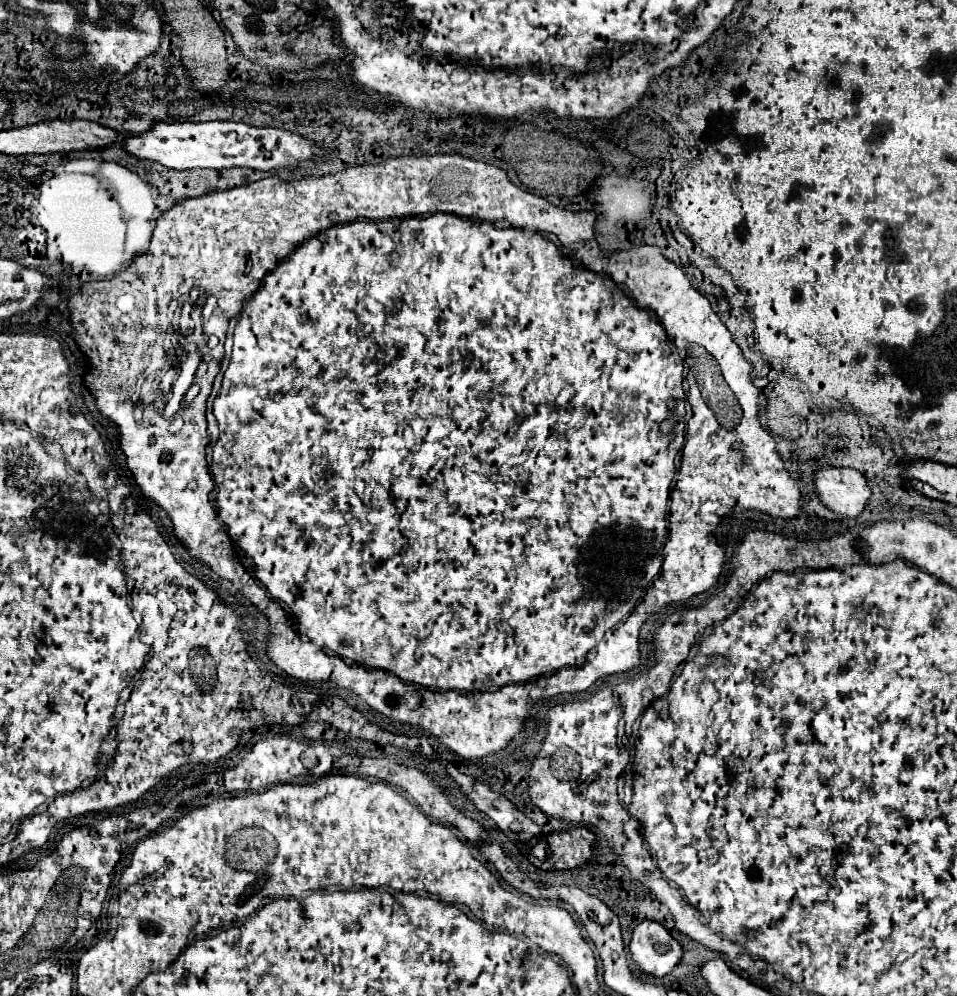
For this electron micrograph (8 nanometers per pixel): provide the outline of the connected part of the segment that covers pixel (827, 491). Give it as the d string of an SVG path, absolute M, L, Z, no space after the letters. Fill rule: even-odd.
M824 465L814 471L812 481L820 501L844 517L860 515L870 497L870 487L856 469Z

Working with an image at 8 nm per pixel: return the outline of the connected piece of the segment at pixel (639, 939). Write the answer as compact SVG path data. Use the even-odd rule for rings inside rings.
M644 921L632 931L630 953L642 973L664 977L680 961L682 947L666 927L654 921Z

